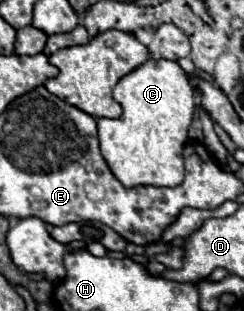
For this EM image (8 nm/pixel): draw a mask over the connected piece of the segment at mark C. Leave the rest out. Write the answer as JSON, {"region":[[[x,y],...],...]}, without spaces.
{"region":[[[146,60],[138,68],[134,68],[130,74],[126,74],[116,86],[114,86],[114,100],[122,106],[120,118],[100,118],[98,120],[98,140],[104,160],[108,162],[112,174],[126,186],[178,186],[184,180],[184,160],[182,150],[188,140],[188,128],[194,118],[194,90],[190,86],[188,74],[180,68],[178,62],[172,60]]]}

